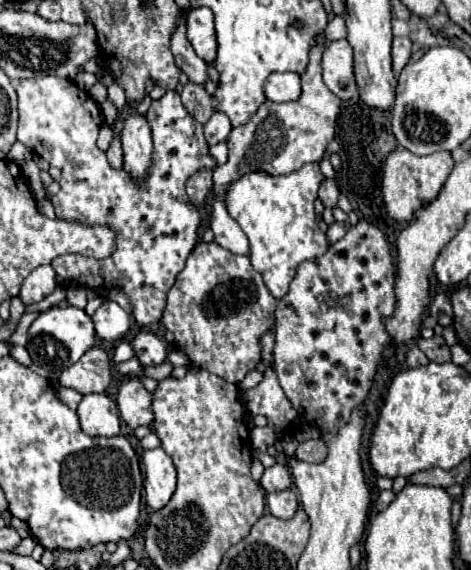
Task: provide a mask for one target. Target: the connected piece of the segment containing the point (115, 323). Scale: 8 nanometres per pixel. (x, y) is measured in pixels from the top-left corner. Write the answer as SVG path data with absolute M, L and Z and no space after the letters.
M111 300L103 302L91 318L93 318L95 334L101 340L119 340L119 338L123 338L123 334L129 330L129 324L131 324L129 314L117 302L111 302Z

